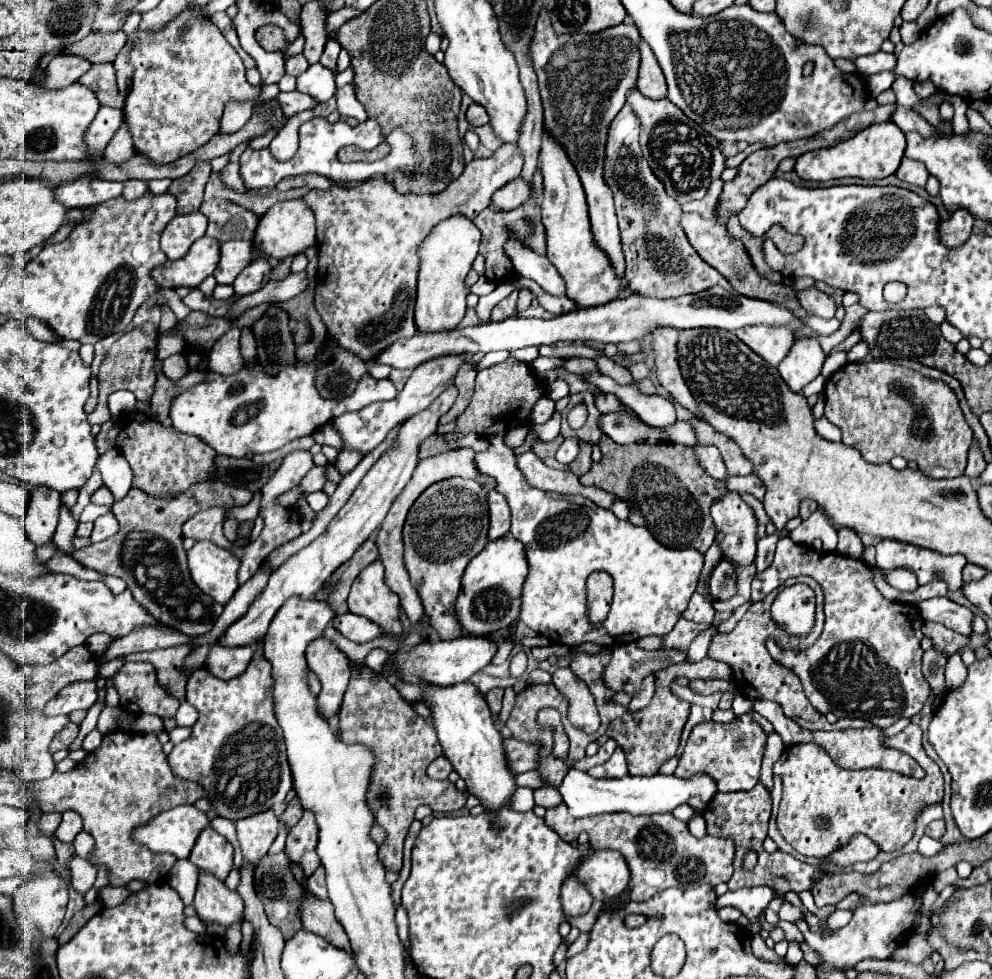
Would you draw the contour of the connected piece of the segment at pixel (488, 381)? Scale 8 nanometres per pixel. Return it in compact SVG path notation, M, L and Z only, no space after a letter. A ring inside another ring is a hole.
M508 357L502 363L496 363L476 375L476 387L474 395L470 399L470 405L464 409L464 413L456 419L456 429L444 439L452 439L466 433L476 433L478 437L490 437L494 433L506 433L508 429L514 429L518 425L526 425L530 421L530 411L536 405L534 401L534 381L536 375L530 371L530 367L514 357Z

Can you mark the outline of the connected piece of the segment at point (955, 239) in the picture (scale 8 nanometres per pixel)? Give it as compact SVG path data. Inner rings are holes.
M958 209L958 213L954 213L950 219L940 221L938 223L938 237L942 241L942 245L946 245L948 249L956 249L960 245L964 245L972 233L972 215L966 209Z

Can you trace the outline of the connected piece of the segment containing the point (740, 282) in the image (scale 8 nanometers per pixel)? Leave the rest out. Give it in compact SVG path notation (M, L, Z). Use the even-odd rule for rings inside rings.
M684 213L684 215L680 217L680 227L682 227L682 231L686 233L690 245L696 249L696 253L698 253L708 265L712 265L718 273L722 273L722 275L730 281L730 285L734 287L736 293L740 293L740 295L744 295L744 297L754 297L754 299L762 299L762 301L770 301L770 303L782 305L782 307L790 309L798 319L802 319L802 307L798 305L796 293L794 293L790 287L782 285L782 283L776 283L776 285L774 285L774 283L770 283L768 279L760 277L760 275L756 273L756 269L754 269L754 265L752 265L752 261L750 261L750 255L746 253L742 241L732 239L732 237L728 235L728 229L726 229L724 223L718 223L718 221L714 221L714 219L702 219L702 217L696 215L696 213Z

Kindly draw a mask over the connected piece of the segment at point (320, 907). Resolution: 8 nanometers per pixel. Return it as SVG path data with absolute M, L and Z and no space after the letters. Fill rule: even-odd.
M304 893L302 901L302 929L320 935L330 945L350 951L348 937L344 929L338 925L338 919L334 917L334 907L330 901L320 901L310 893Z

